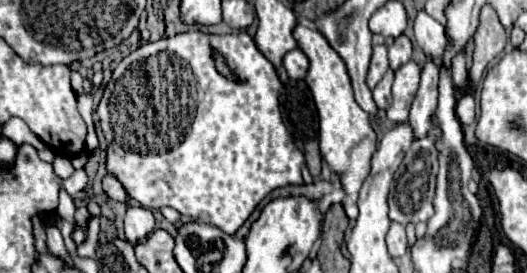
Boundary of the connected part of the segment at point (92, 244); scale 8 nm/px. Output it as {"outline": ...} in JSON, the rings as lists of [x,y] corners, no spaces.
{"outline":[[[88,224],[86,228],[86,240],[78,246],[78,254],[80,256],[96,256],[96,250],[98,250],[98,236],[100,234],[100,228],[98,224]]]}

